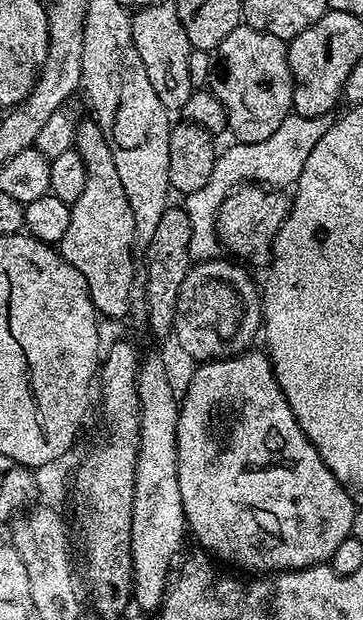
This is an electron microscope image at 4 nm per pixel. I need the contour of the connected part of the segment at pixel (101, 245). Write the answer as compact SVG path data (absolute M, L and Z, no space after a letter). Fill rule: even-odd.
M87 118L75 129L76 152L81 154L81 162L85 162L85 190L81 190L81 198L71 205L69 230L65 230L65 238L57 245L59 255L65 258L81 274L85 274L85 282L89 286L91 301L100 317L128 315L131 307L131 283L137 278L135 264L131 261L131 252L135 248L133 238L133 210L129 210L129 198L125 198L125 186L121 186L121 178L117 174L117 165L113 163L113 150L109 150L109 142L101 134L99 125L94 119Z

